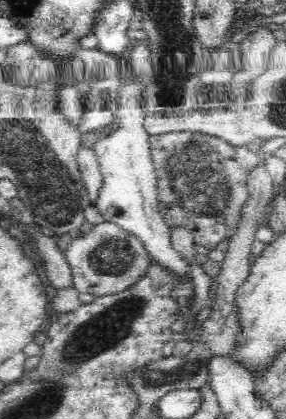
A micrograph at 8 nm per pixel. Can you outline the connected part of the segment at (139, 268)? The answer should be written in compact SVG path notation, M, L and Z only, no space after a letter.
M105 220L73 239L63 252L71 266L73 287L79 294L91 293L95 297L111 295L133 285L145 273L151 259L143 242L136 235Z

